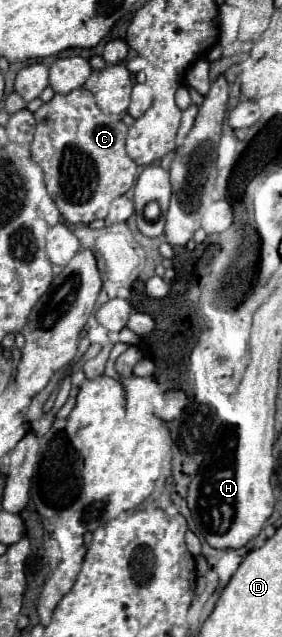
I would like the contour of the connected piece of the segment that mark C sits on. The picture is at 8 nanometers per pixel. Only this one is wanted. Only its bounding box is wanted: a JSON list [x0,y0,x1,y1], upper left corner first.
[31,88,137,224]

